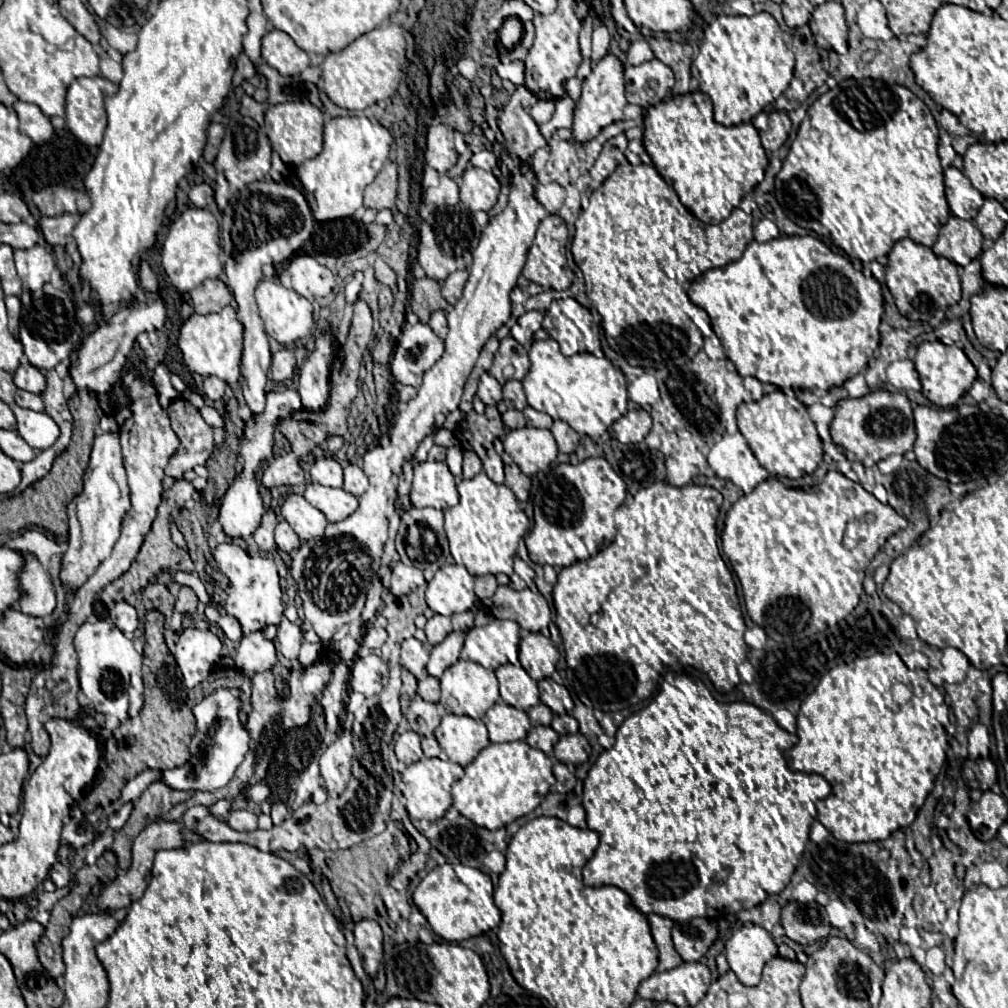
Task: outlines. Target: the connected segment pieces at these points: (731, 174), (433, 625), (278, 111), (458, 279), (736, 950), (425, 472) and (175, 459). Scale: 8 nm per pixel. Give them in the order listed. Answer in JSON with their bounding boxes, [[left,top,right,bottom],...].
[[643,93,767,225],[425,615,453,645],[265,99,323,167],[441,271,467,305],[725,925,777,985],[409,461,459,509],[165,397,213,477]]

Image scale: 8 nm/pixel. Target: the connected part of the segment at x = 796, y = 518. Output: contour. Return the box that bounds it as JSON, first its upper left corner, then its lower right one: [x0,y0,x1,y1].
[721,471,907,641]

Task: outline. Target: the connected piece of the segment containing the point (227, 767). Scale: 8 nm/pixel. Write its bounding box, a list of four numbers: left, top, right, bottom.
[163,689,249,791]

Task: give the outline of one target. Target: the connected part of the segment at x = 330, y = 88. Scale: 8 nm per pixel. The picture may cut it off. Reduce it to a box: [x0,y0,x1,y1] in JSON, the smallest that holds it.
[319,25,405,111]

